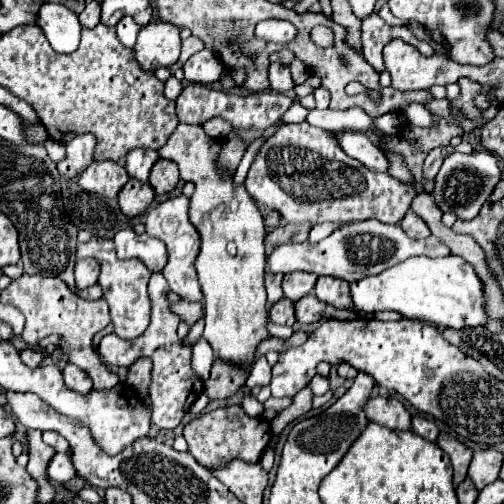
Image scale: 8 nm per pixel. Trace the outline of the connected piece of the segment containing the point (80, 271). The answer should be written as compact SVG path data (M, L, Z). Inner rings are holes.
M94 258L78 260L76 262L76 268L74 268L76 292L80 292L80 290L84 290L88 286L94 286L96 280L98 280L98 274L100 274L100 264Z

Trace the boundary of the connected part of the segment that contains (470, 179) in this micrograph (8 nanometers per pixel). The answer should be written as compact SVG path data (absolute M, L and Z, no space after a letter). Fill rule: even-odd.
M474 150L472 154L452 152L452 154L448 154L438 176L434 178L432 198L442 212L452 212L460 220L472 220L480 212L484 202L490 198L490 194L494 192L500 178L502 178L502 172L500 172L496 154L492 154L488 150L480 150L480 152Z

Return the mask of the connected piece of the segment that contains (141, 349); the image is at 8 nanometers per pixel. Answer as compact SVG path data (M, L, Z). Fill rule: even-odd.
M154 272L150 278L150 286L148 286L148 294L152 304L152 313L150 326L146 328L146 332L134 340L122 340L116 336L116 332L106 334L98 346L100 356L104 358L104 362L114 364L114 366L124 366L128 368L138 356L148 356L154 362L154 370L152 370L152 386L150 386L150 396L152 396L152 422L160 428L160 430L174 430L182 416L190 410L192 402L198 398L198 394L202 392L202 380L198 380L190 368L190 348L184 348L180 344L180 338L176 334L178 328L178 316L172 314L170 310L170 300L168 300L168 282L162 276L162 272Z

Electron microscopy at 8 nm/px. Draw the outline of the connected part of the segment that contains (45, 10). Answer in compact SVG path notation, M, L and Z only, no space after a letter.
M44 4L38 12L38 26L44 30L48 42L56 52L70 54L80 42L78 16L62 4Z

